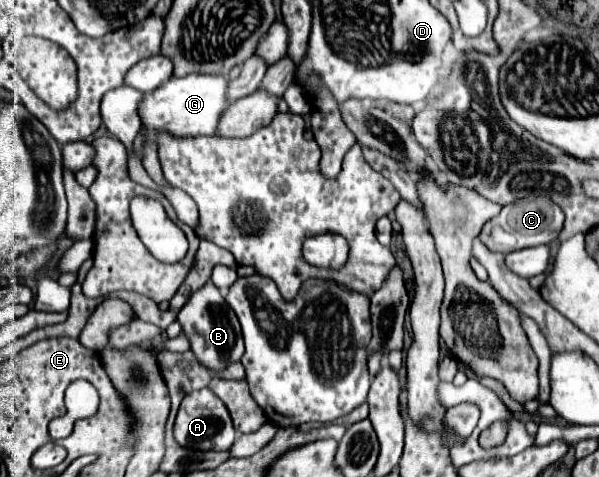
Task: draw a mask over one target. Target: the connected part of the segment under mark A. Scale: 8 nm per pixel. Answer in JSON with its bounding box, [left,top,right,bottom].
[173,388,235,452]

